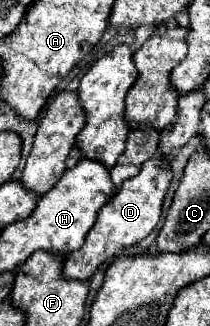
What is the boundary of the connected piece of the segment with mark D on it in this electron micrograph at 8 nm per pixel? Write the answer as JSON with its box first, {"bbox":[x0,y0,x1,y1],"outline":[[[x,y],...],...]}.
{"bbox":[63,159,173,281],"outline":[[[161,159],[145,161],[139,175],[127,179],[123,187],[99,209],[97,221],[89,229],[83,247],[65,257],[63,275],[73,281],[89,281],[99,269],[99,265],[103,265],[107,259],[113,259],[121,255],[127,247],[133,247],[135,243],[143,241],[161,219],[163,197],[171,183],[171,175],[173,173],[169,163],[163,163]]]}

